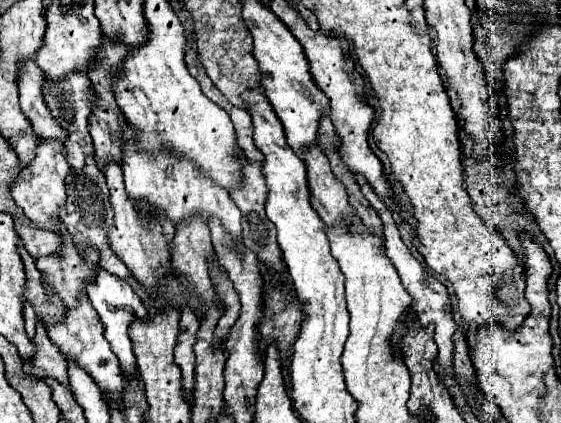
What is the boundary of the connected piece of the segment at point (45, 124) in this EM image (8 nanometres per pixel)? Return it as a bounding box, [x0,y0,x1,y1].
[18,60,68,140]

